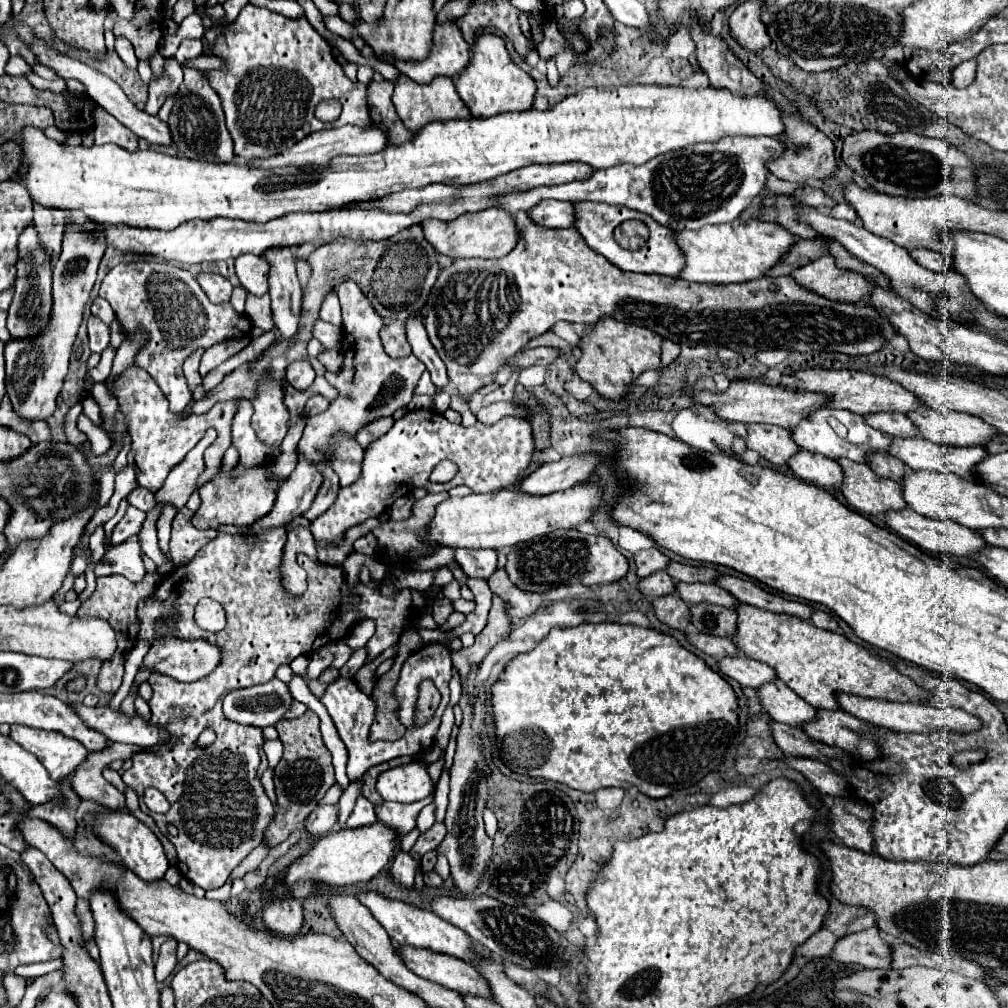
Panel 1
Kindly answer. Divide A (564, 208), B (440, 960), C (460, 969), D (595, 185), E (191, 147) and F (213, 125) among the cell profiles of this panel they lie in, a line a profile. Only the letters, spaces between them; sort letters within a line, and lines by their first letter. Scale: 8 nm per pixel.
A
B C
D
E F

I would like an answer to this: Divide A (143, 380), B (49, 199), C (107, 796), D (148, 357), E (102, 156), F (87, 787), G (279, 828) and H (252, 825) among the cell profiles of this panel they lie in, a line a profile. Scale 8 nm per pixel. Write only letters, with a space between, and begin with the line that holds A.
A
B E
C F
D
G
H

